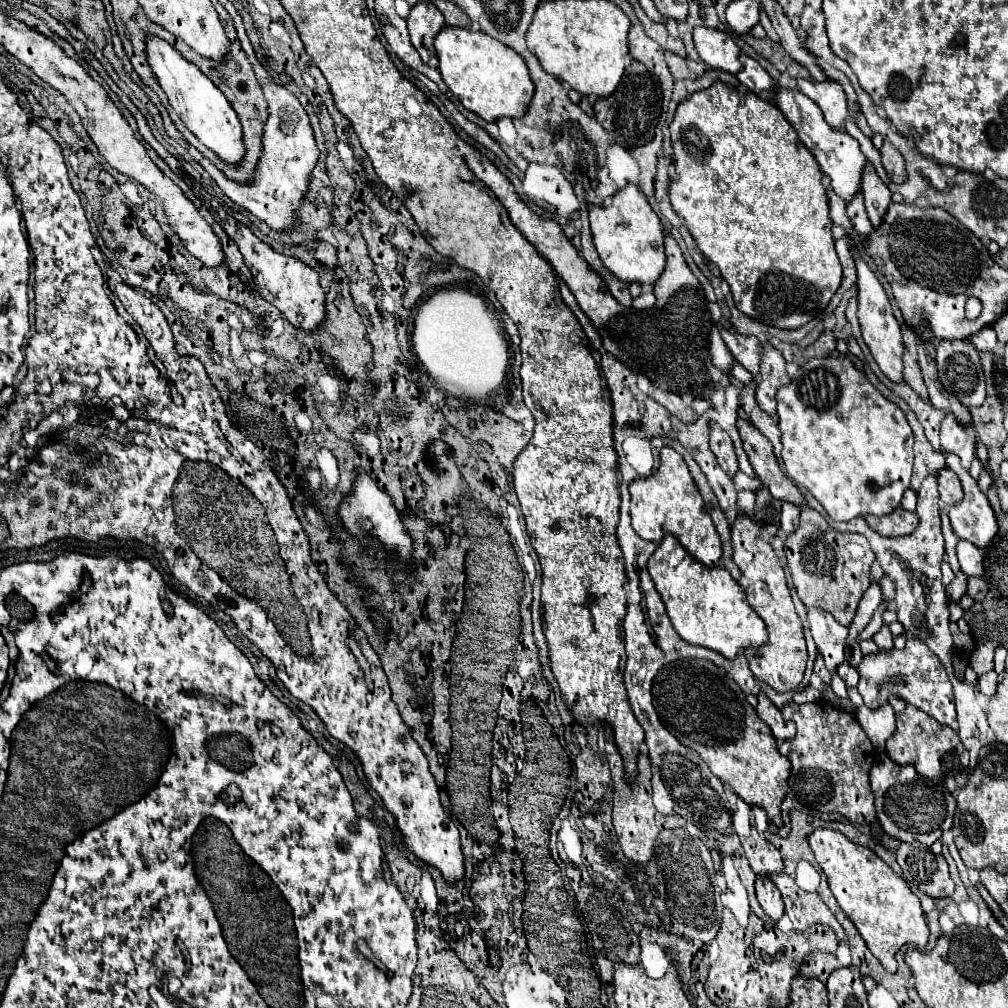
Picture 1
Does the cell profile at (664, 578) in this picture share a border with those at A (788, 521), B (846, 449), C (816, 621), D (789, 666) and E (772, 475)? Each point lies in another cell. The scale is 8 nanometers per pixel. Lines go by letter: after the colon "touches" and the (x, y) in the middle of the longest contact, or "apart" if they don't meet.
A: apart
B: apart
C: apart
D: touches (761, 619)
E: apart

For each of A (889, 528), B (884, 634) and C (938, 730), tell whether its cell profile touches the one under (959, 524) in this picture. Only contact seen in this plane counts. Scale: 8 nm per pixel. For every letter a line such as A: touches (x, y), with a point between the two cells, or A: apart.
A: apart
B: apart
C: apart

